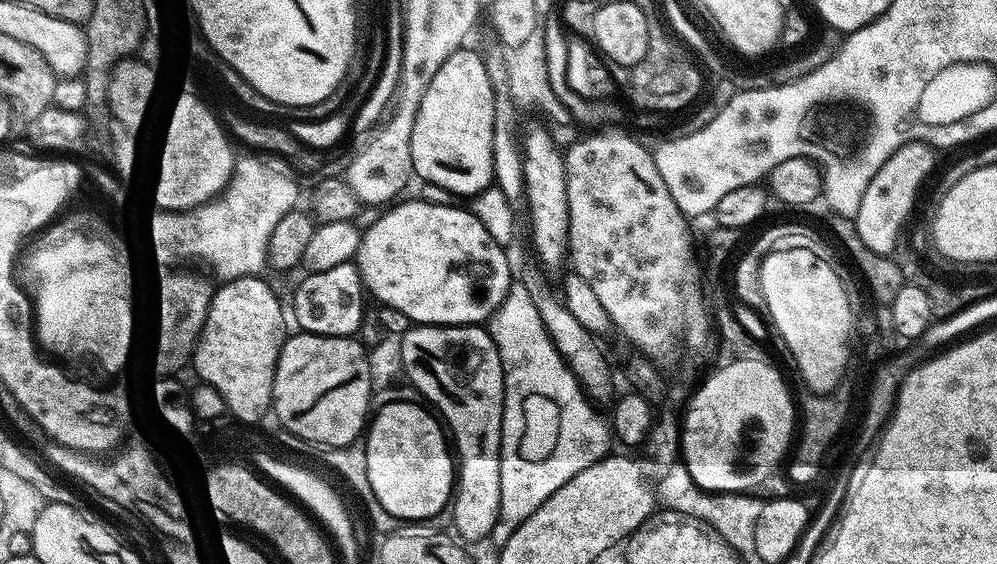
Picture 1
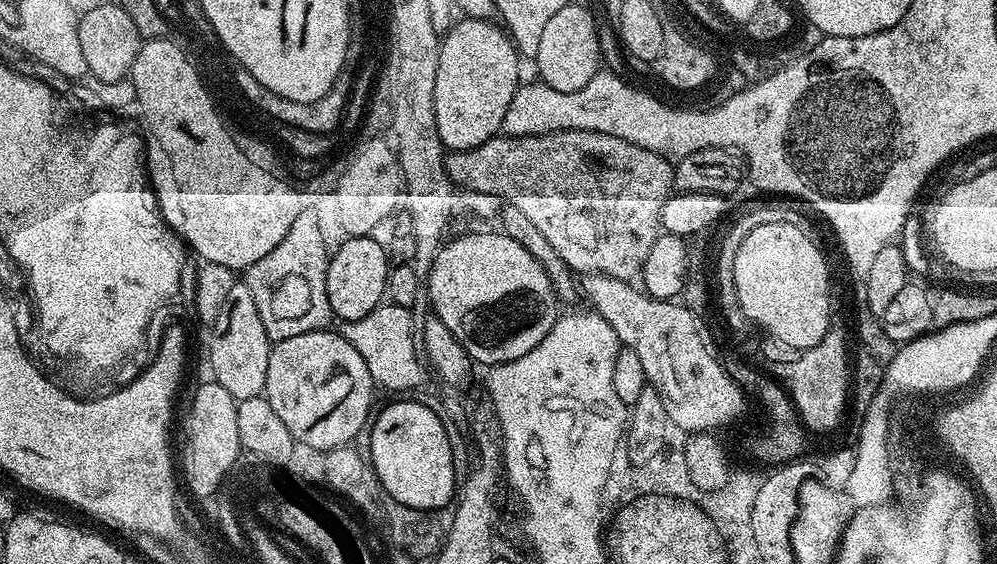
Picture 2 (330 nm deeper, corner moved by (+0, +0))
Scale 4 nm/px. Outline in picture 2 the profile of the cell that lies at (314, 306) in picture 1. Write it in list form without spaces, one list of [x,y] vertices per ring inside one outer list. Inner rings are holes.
[[[372,234],[348,236],[329,255],[328,269],[326,270],[326,298],[330,302],[330,310],[337,321],[347,322],[358,318],[366,318],[366,314],[370,314],[370,310],[374,310],[385,299],[390,261],[385,245],[381,241],[379,244],[375,240],[376,238]]]

